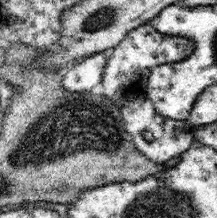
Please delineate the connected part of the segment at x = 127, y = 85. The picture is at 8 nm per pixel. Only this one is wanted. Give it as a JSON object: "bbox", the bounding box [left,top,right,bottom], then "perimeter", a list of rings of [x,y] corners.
{"bbox":[102,24,195,108],"perimeter":[[[143,24],[130,31],[119,45],[113,47],[113,54],[106,61],[102,84],[104,96],[119,108],[133,99],[146,95],[146,84],[152,68],[163,63],[183,61],[194,53],[195,40],[186,36],[165,35],[150,24]]]}

